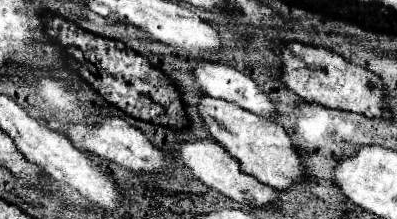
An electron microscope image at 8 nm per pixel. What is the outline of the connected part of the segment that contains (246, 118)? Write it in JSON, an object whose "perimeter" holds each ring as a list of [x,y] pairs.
{"perimeter":[[[206,93],[200,95],[196,109],[200,113],[204,127],[212,135],[212,139],[218,141],[240,163],[240,171],[250,173],[252,177],[256,177],[258,181],[262,181],[274,189],[288,189],[288,187],[292,187],[294,181],[304,177],[306,171],[296,155],[296,147],[292,145],[292,141],[286,135],[282,125],[262,119],[262,117],[238,107],[236,103],[228,103],[224,99],[214,99]]]}

